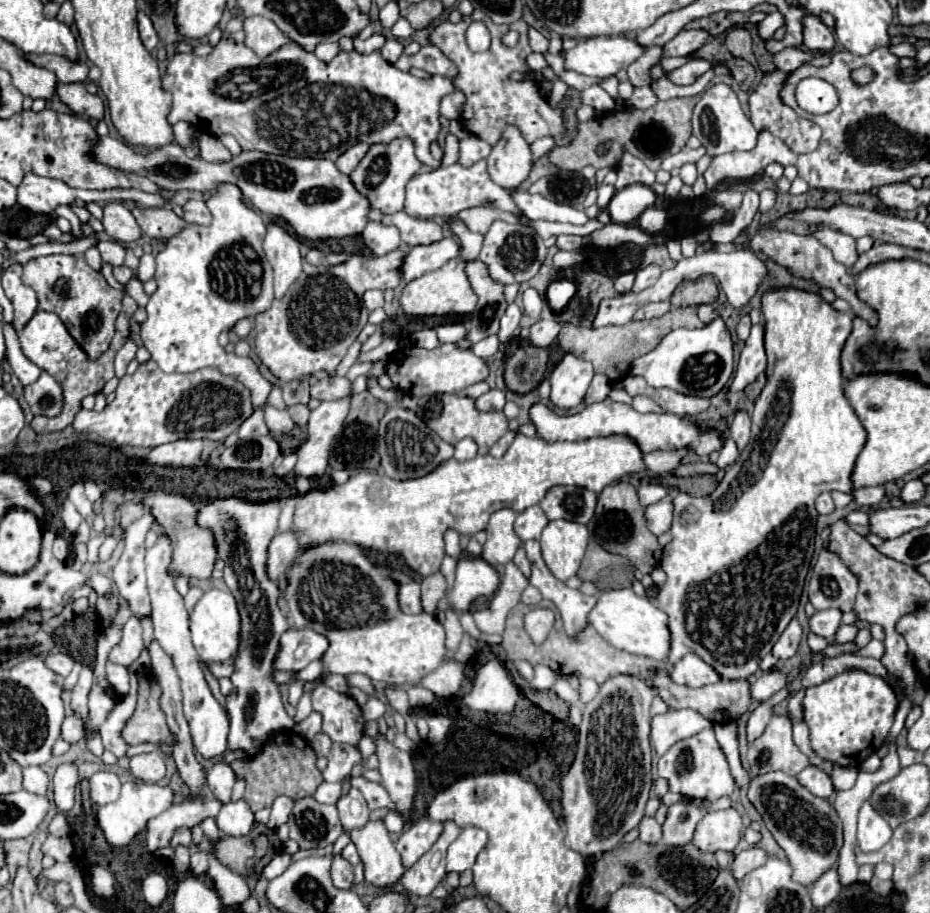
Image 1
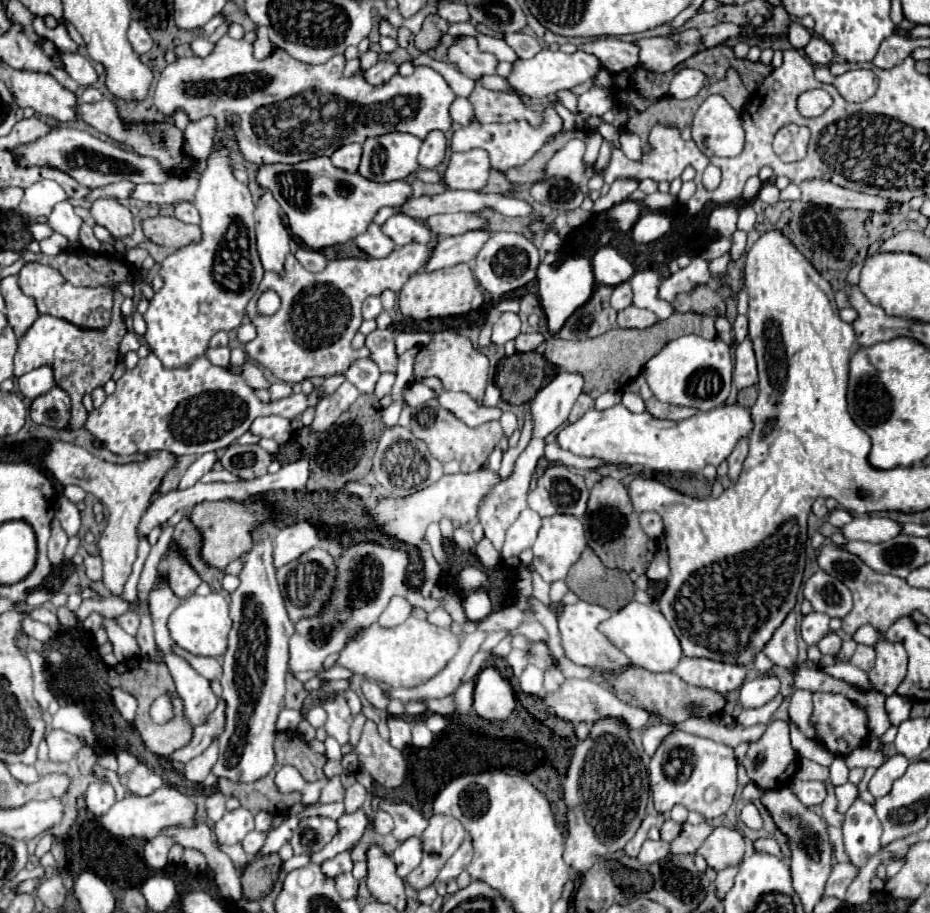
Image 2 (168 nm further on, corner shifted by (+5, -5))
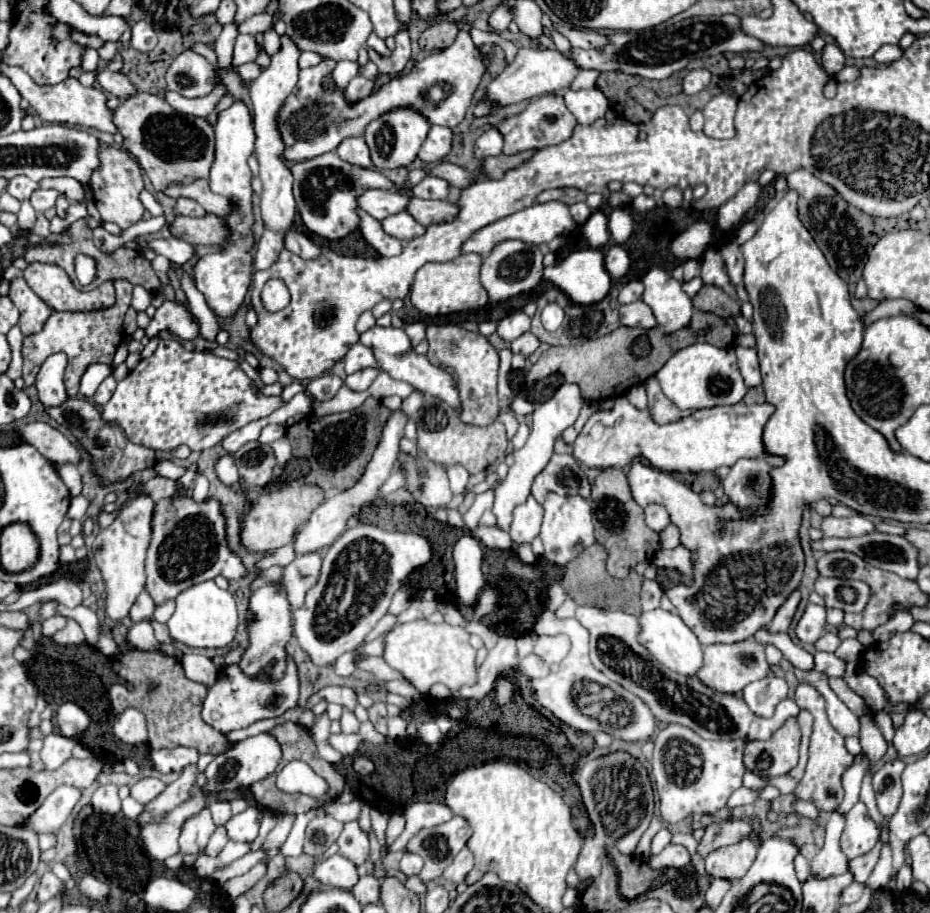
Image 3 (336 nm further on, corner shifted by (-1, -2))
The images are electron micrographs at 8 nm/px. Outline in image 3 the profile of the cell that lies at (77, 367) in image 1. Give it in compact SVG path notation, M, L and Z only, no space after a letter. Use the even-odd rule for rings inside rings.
M117 281L117 301L113 307L99 309L99 311L87 311L87 313L57 313L53 311L51 317L45 321L43 331L29 335L23 339L23 379L25 385L33 385L37 379L37 373L41 369L41 363L53 355L53 353L65 353L67 355L67 369L65 369L65 387L67 395L79 393L79 381L87 365L91 363L113 363L113 355L117 351L117 345L123 341L123 317L131 305L131 291L133 285L129 281Z

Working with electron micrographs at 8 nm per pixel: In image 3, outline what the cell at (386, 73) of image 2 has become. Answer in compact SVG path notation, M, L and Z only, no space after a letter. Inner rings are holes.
M357 75L357 77L355 77L355 79L351 79L351 81L349 81L349 85L345 87L343 97L345 97L345 101L347 101L349 105L353 105L353 103L357 103L357 101L365 99L371 91L373 91L373 81L367 81L365 77Z

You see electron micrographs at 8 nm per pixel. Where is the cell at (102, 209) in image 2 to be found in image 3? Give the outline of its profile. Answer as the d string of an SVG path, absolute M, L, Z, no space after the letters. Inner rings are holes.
M105 143L99 145L99 167L93 171L89 187L103 221L113 221L121 229L127 229L133 223L141 221L145 207L139 201L139 193L145 189L145 183L139 163L125 149L117 149Z

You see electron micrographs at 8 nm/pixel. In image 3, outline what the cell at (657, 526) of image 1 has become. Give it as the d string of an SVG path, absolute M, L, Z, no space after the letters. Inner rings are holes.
M647 505L645 507L645 523L653 529L653 531L663 531L671 519L669 519L669 513L667 509L663 509L661 505Z

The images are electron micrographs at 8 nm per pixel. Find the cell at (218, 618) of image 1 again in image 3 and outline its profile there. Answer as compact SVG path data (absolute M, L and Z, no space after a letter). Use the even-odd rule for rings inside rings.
M205 581L181 591L175 601L177 601L177 609L167 621L169 635L175 643L187 647L223 649L233 641L237 631L237 605L233 593L219 589L215 581Z

